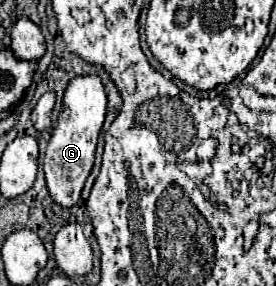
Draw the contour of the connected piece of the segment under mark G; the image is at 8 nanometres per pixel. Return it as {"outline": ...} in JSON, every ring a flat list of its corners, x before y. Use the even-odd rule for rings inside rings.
{"outline":[[97,75,75,77,65,91,59,123,49,139,45,159,43,159,43,171,45,171,49,195,63,209,73,207,79,201,81,189,95,163,95,147,97,147,99,131,105,121,105,113,107,113,107,95,105,95,105,87,101,85,101,79]]}

